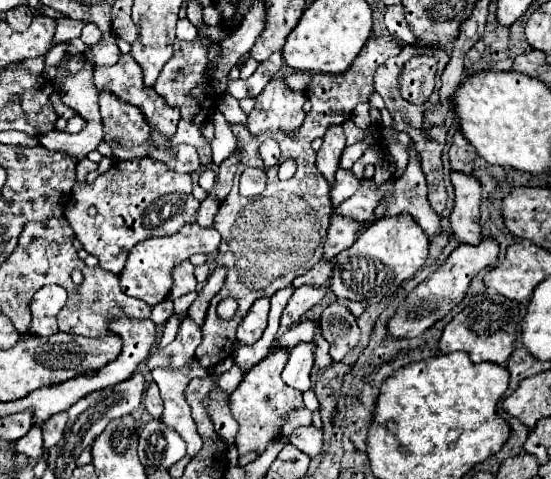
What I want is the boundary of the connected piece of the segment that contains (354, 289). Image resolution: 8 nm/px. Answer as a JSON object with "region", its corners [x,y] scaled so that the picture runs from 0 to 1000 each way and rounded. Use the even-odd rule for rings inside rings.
{"region":[[[726,445],[715,453],[690,457],[679,470],[668,470],[661,486],[646,499],[646,507],[610,537],[606,570],[599,582],[599,608],[606,608],[613,624],[653,628],[653,633],[690,633],[693,624],[711,620],[737,582],[748,582],[751,570],[770,553],[773,537],[777,537],[777,499],[748,449]]]}

